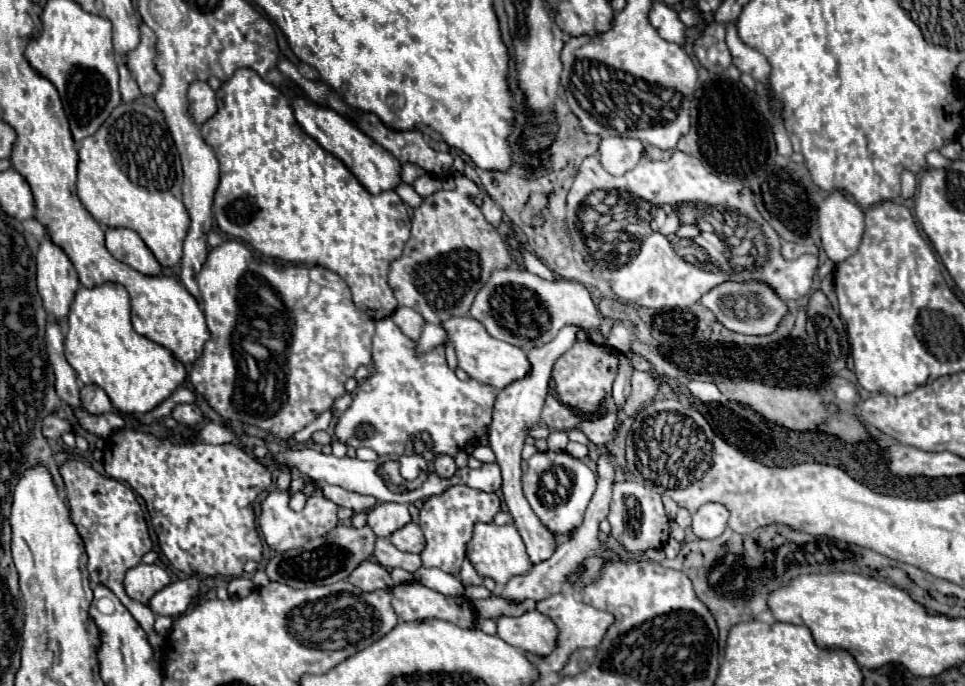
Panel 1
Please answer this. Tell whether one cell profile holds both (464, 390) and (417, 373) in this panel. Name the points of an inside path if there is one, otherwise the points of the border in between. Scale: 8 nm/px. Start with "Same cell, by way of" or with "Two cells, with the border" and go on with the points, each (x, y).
Same cell, by way of (455, 384), (440, 394), (416, 380)

